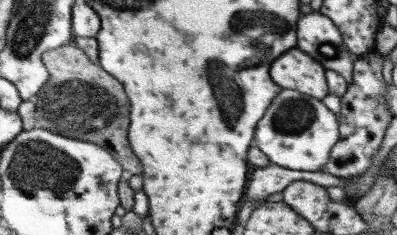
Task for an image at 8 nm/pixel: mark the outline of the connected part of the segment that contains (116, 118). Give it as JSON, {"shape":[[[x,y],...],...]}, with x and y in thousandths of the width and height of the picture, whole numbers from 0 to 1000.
{"shape":[[[184,179],[111,221],[106,260],[123,336],[93,409],[78,417],[93,455],[88,545],[247,613],[287,660],[317,745],[355,740],[355,689],[345,681],[322,604],[325,426],[310,391],[310,366],[252,277],[229,264],[214,221]]]}

